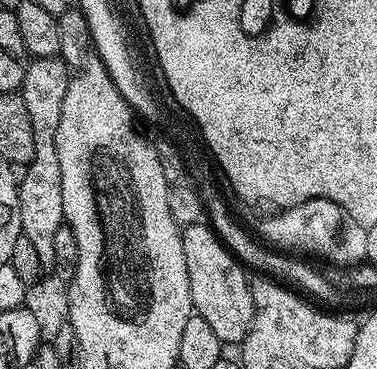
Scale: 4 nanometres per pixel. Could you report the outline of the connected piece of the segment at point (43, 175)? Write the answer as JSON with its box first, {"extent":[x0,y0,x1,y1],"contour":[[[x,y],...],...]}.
{"extent":[17,58,72,269],"contour":[[[32,58],[27,64],[21,88],[25,109],[29,112],[29,122],[33,124],[33,161],[25,164],[23,176],[17,180],[21,229],[23,235],[29,237],[40,268],[43,269],[55,266],[53,240],[57,229],[61,229],[65,222],[61,201],[61,161],[57,161],[57,125],[61,125],[61,105],[65,105],[65,93],[71,84],[72,74],[72,68],[67,66],[64,59]]]}

